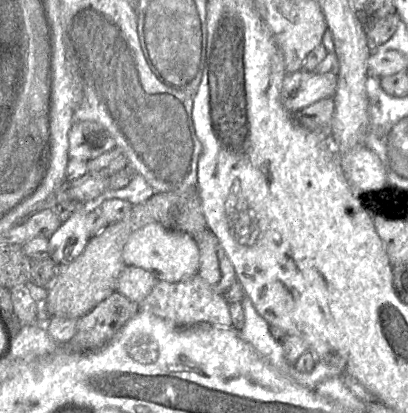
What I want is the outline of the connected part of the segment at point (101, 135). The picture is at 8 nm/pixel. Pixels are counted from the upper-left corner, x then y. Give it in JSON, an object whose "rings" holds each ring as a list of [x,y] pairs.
{"rings":[[[81,121],[74,124],[69,132],[70,159],[86,162],[116,147],[108,130],[95,121]]]}

